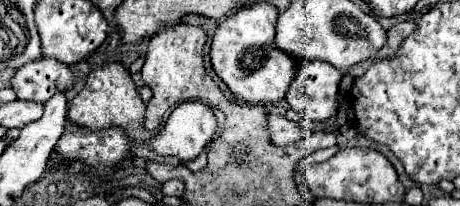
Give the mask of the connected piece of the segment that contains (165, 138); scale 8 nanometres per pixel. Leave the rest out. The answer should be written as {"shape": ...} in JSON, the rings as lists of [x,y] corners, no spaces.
{"shape":[[[183,102],[183,104],[179,104],[171,112],[165,128],[159,134],[155,134],[155,138],[151,140],[149,146],[151,146],[151,150],[155,154],[161,154],[161,156],[177,156],[183,162],[187,162],[187,160],[197,158],[203,152],[203,148],[213,138],[215,130],[217,130],[217,120],[215,120],[215,116],[213,116],[213,112],[211,112],[209,106],[205,106],[201,102]]]}

